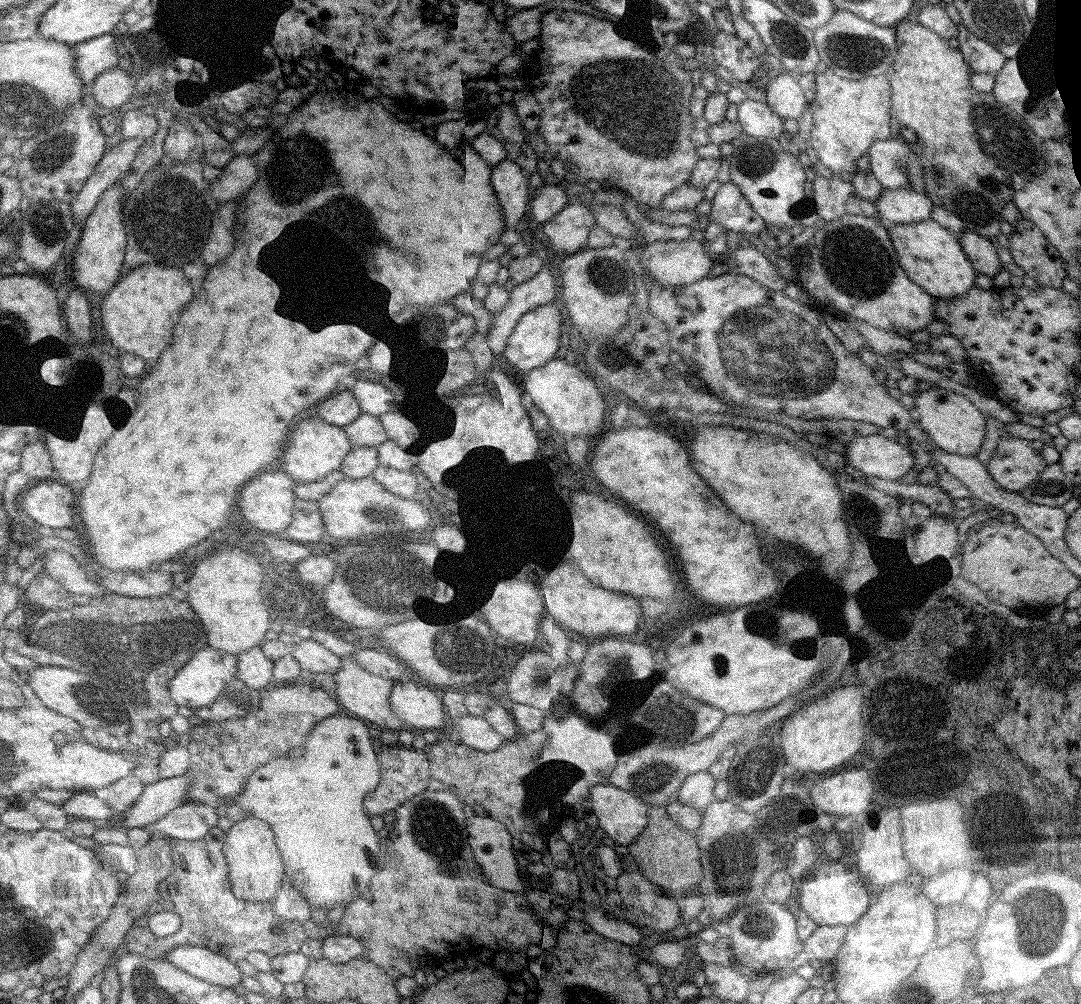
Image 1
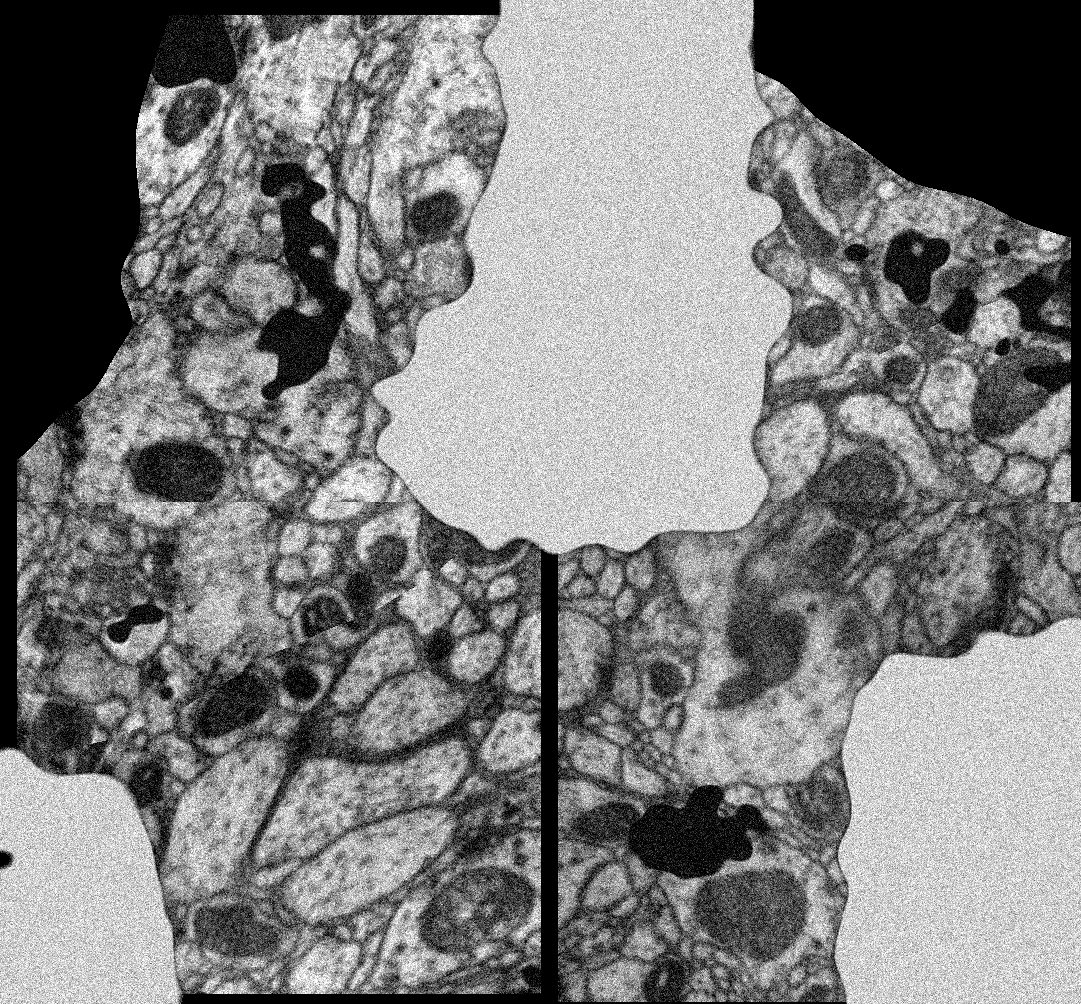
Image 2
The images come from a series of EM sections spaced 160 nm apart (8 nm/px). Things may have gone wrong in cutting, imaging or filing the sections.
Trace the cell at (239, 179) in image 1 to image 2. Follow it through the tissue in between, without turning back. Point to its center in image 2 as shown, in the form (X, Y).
(879, 588)

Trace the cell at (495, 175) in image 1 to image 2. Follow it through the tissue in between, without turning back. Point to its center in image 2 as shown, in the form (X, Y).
(742, 797)

